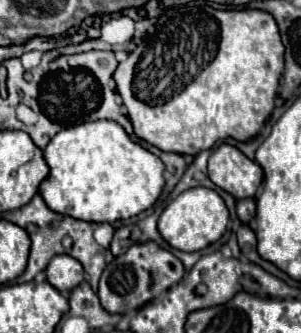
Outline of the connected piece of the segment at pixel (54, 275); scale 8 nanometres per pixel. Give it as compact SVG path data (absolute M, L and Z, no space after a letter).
M69 254L55 256L49 262L45 274L47 274L49 284L53 284L63 294L67 294L69 290L73 290L75 286L79 286L85 280L85 272L83 272L81 262Z

